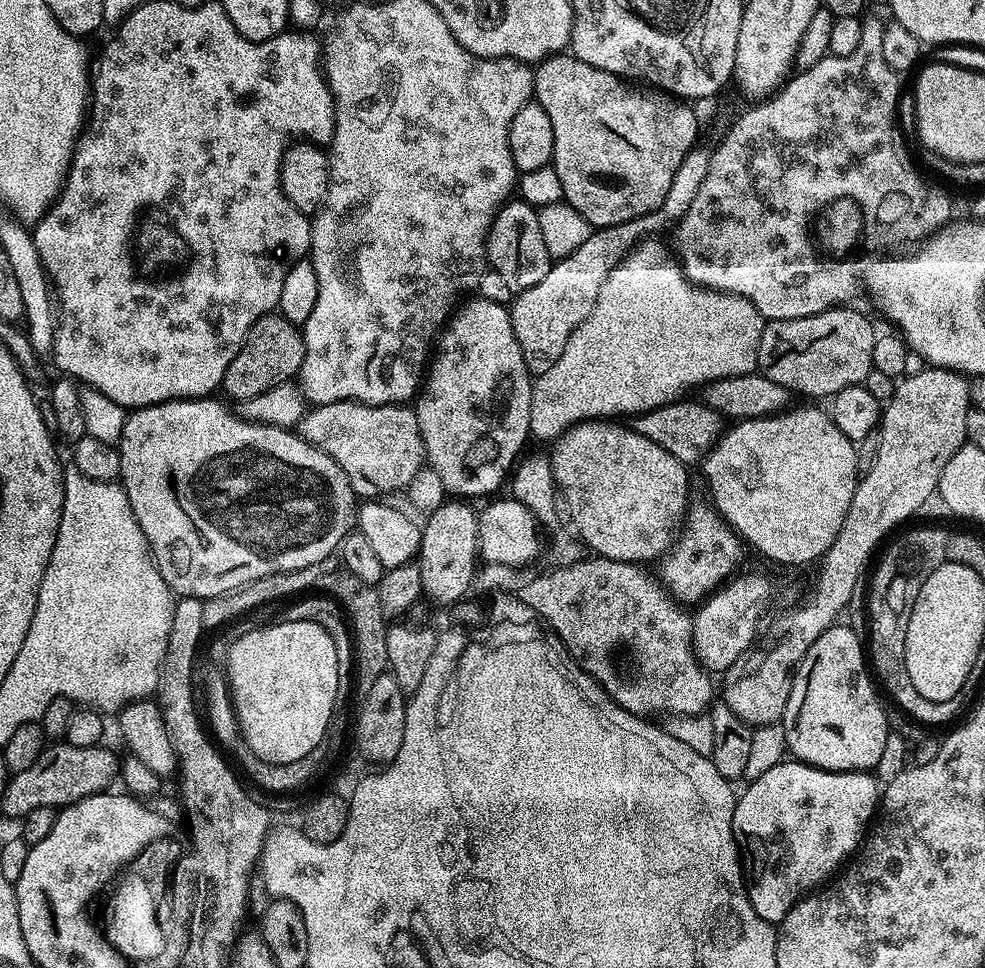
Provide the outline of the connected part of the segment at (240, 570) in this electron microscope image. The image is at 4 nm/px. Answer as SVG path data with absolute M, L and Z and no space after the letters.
M216 398L171 400L165 404L152 404L149 408L138 408L125 415L118 441L122 458L119 483L124 485L124 493L146 538L148 550L156 561L157 570L173 593L180 598L203 602L212 596L235 592L237 588L243 588L263 576L275 572L293 572L314 562L322 562L339 549L344 537L353 531L354 521L358 516L358 500L352 491L348 475L340 469L338 462L334 462L334 458L330 458L313 444L301 440L295 431L275 428L269 424L249 424L247 420L237 418L229 409L228 412Z

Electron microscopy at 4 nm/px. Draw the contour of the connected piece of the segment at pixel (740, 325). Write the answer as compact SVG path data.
M648 238L637 243L628 252L623 260L616 267L608 271L608 277L602 282L602 288L598 290L598 298L594 302L594 310L580 325L570 334L566 342L566 350L562 350L562 358L546 370L546 374L535 377L532 381L532 397L530 398L530 433L540 440L554 442L567 428L573 424L581 424L584 420L599 420L601 418L624 418L633 414L649 412L655 408L661 408L674 401L687 397L691 388L703 389L716 380L730 378L731 376L750 376L757 371L758 346L762 338L762 329L766 323L760 311L752 305L746 298L735 296L733 292L716 292L713 288L703 288L699 284L693 283L685 275L683 267L678 263L677 257L672 256L659 244L658 241Z

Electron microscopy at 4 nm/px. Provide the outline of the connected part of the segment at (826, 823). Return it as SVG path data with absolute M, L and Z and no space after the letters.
M795 758L776 764L748 785L749 788L736 798L733 834L742 857L753 908L776 926L786 918L797 900L809 890L823 885L860 847L866 829L878 811L882 788L875 775L868 772L828 772Z

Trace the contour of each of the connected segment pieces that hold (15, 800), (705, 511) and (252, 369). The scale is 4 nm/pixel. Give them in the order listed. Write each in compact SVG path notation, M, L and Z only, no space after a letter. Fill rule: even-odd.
M56 742L45 747L44 753L36 759L34 766L19 769L9 779L6 790L2 793L5 814L23 818L36 807L56 810L87 796L94 796L97 792L109 791L113 787L112 779L115 781L118 776L118 757L104 747L70 746L66 742Z
M693 503L683 517L682 527L670 551L659 561L659 583L666 589L668 596L681 605L699 605L737 571L735 568L744 560L744 551L744 541L711 503Z
M279 314L259 316L250 326L238 354L234 354L234 362L226 366L223 391L228 391L236 402L254 398L274 386L291 381L299 373L303 357L304 338L297 325Z

